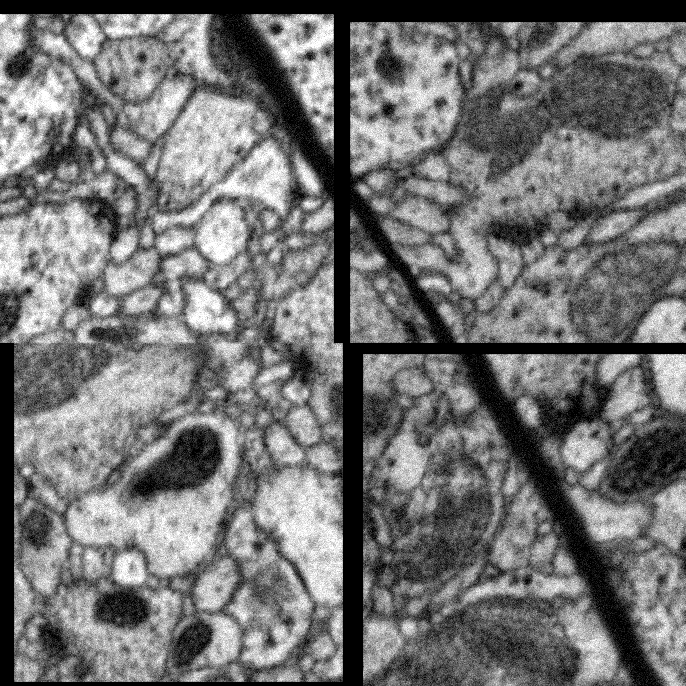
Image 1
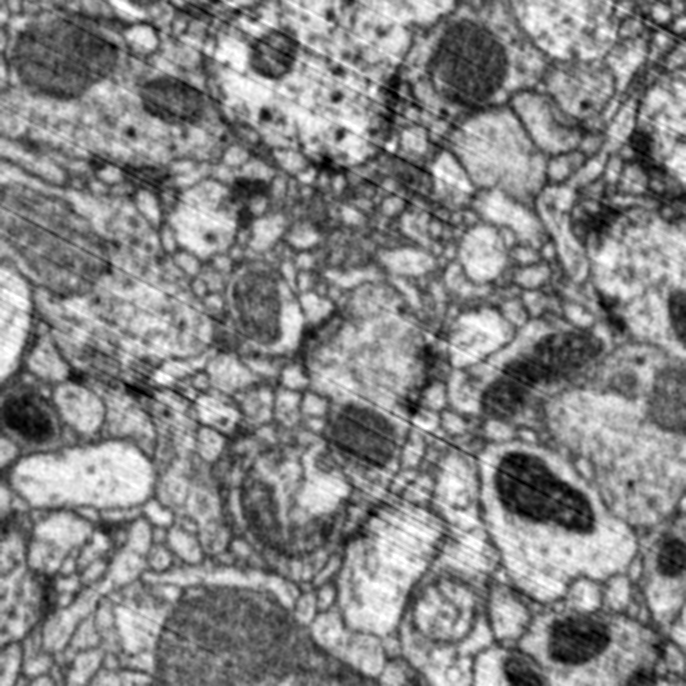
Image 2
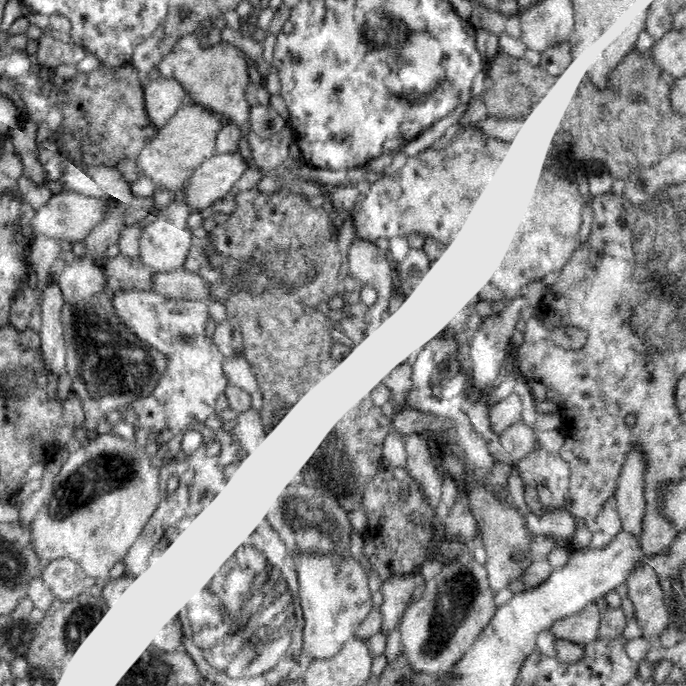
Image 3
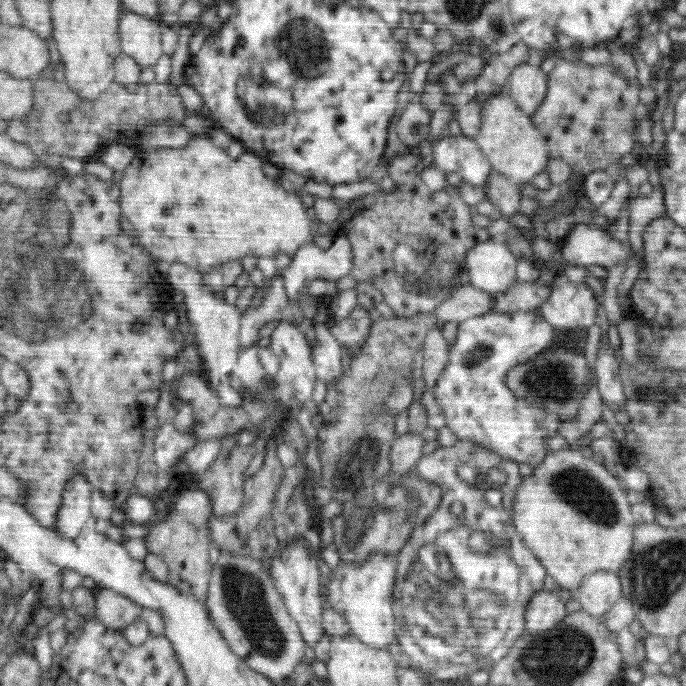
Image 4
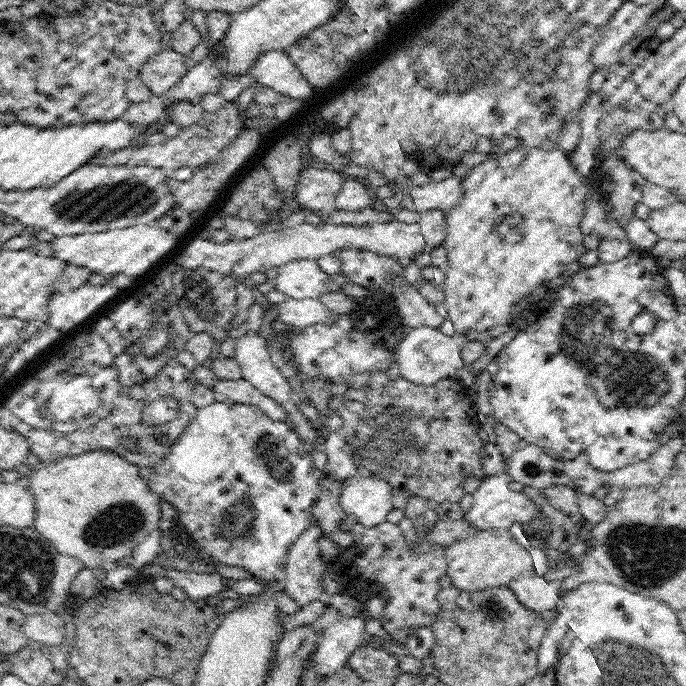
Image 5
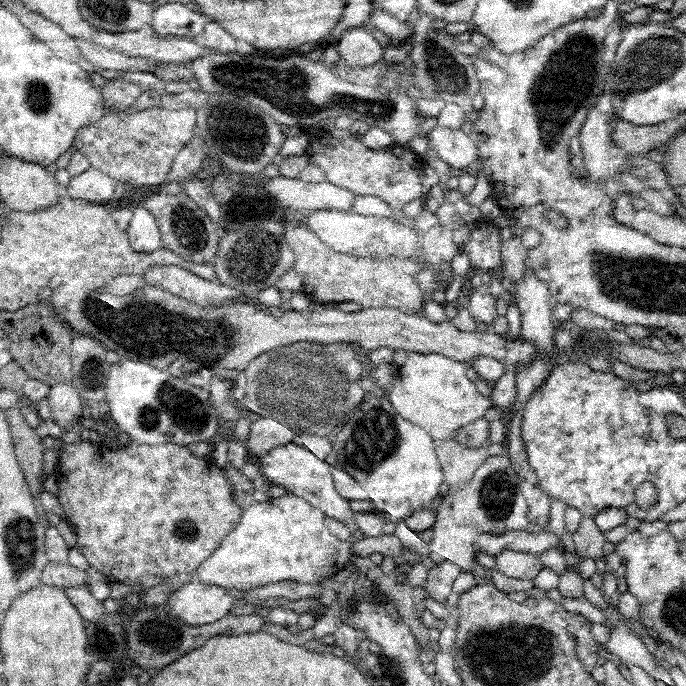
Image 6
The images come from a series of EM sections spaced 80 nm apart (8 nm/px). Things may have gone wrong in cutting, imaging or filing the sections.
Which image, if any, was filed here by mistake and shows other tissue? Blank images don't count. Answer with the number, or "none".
6

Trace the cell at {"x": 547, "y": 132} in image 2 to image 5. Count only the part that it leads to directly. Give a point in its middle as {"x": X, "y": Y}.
{"x": 540, "y": 594}

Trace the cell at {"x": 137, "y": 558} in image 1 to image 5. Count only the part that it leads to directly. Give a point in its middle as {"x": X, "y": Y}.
{"x": 13, "y": 506}

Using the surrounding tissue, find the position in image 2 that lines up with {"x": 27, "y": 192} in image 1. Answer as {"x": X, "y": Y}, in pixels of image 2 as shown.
{"x": 669, "y": 204}

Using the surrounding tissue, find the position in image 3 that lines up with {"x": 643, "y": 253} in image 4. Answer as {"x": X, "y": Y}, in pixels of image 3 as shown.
{"x": 5, "y": 228}

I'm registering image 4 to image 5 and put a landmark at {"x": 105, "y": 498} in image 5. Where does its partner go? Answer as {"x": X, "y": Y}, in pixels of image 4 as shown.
{"x": 566, "y": 510}

